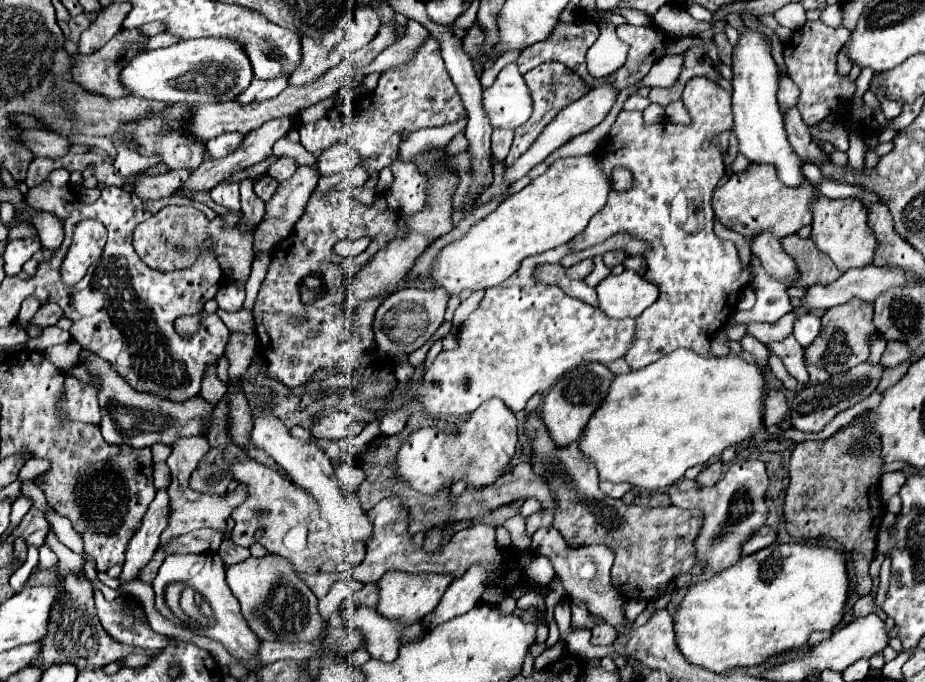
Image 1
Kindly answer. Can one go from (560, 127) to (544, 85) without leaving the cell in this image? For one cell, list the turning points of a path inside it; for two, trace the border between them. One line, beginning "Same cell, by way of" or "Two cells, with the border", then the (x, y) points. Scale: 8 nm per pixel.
Two cells, with the border (528, 150), (531, 144), (539, 137), (539, 134), (545, 129), (545, 126), (550, 124), (563, 108), (566, 108), (571, 102), (586, 96), (589, 90)

